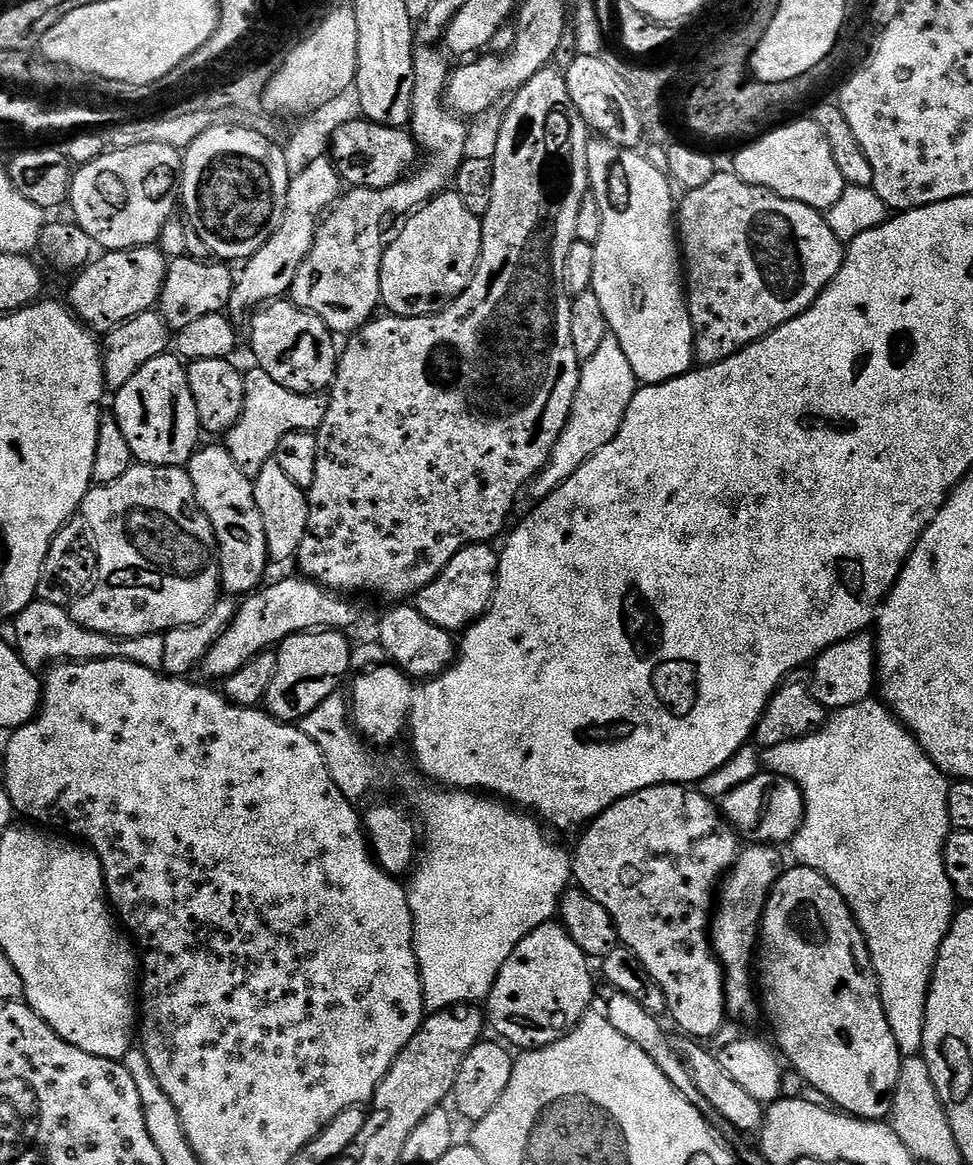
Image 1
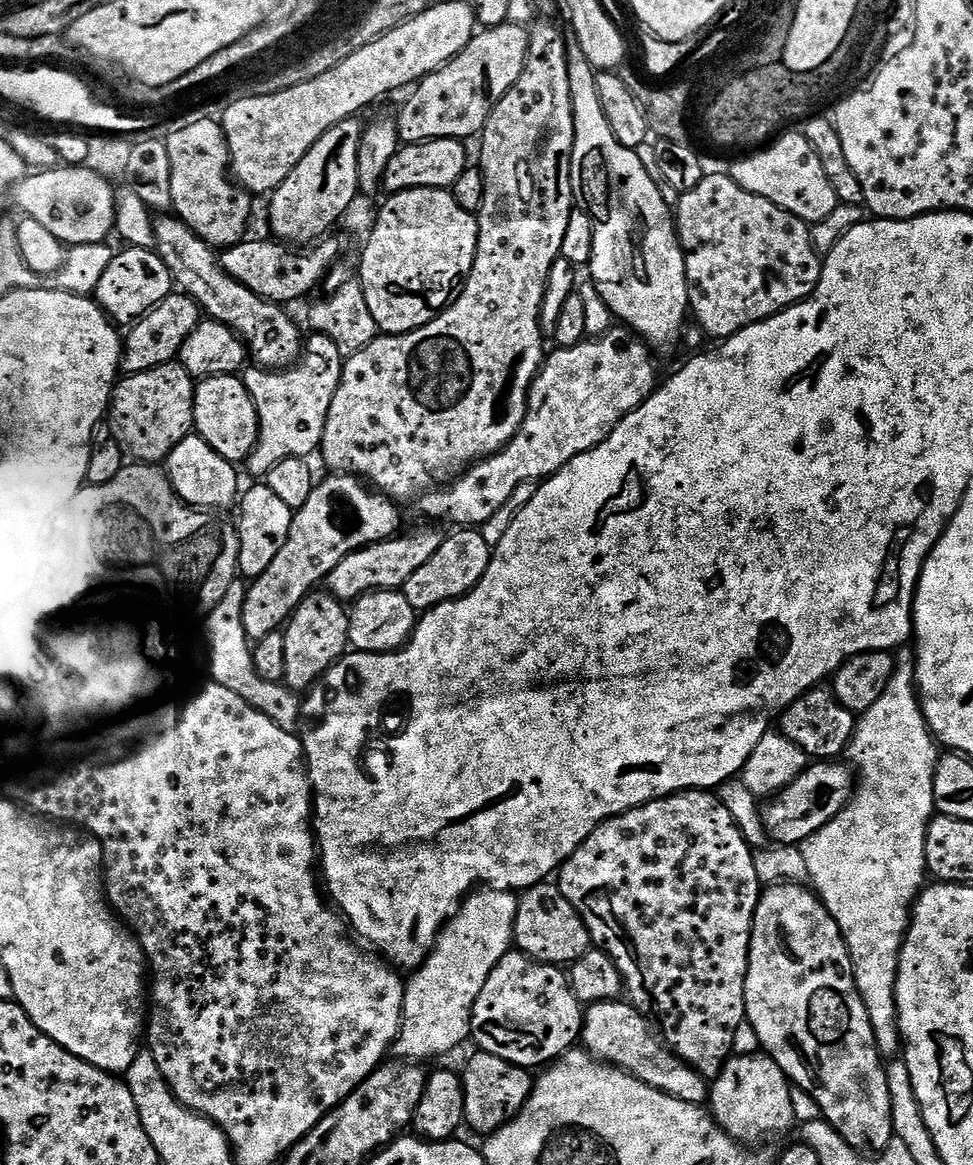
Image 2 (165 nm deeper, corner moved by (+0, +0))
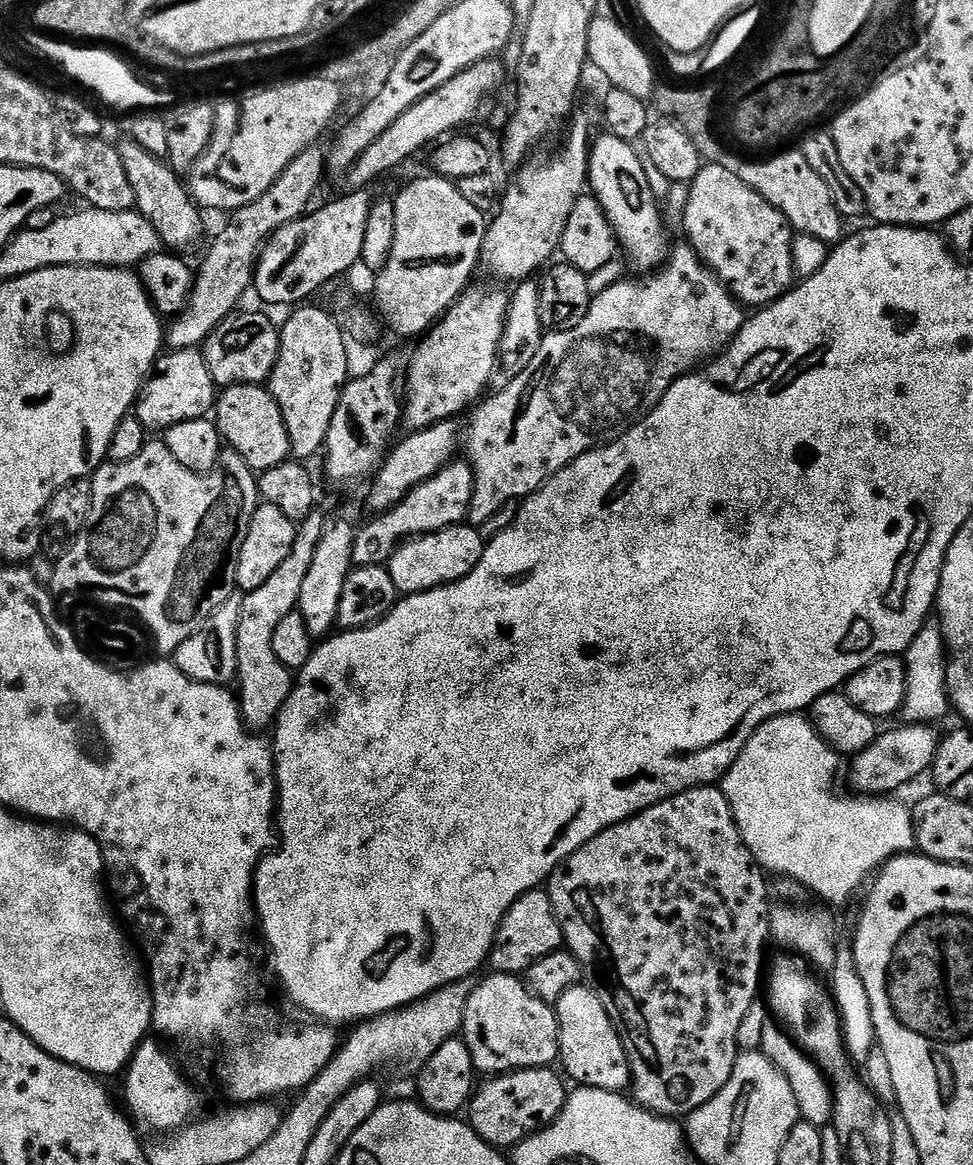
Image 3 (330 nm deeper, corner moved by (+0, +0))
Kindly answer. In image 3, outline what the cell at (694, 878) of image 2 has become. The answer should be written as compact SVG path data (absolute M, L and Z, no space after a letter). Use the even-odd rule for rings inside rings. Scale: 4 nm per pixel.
M701 786L671 796L669 800L647 808L645 812L639 812L638 815L610 826L602 834L590 838L586 846L582 846L577 852L570 854L568 860L559 864L546 881L546 891L552 900L554 914L562 926L567 951L578 958L583 983L592 988L594 994L598 994L598 1002L606 1006L610 1022L614 1022L614 1026L620 1031L628 1064L632 1067L631 1095L635 1103L657 1116L686 1118L703 1104L710 1103L730 1081L738 1057L738 1029L742 1027L742 1018L746 1018L746 1010L750 1010L750 1006L762 992L762 973L766 968L764 943L769 943L770 940L768 884L764 879L766 873L742 842L742 834L734 822L723 791L716 786Z

